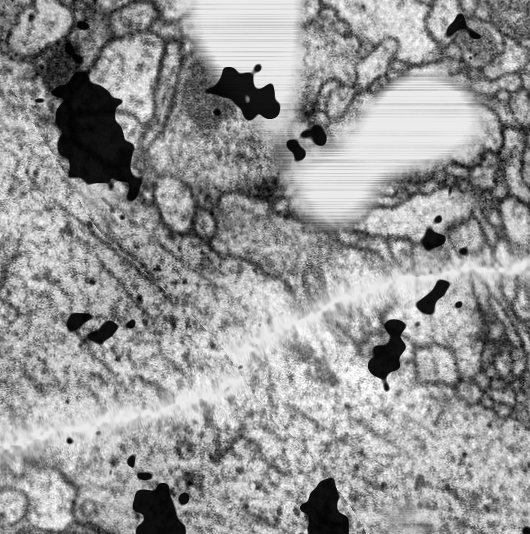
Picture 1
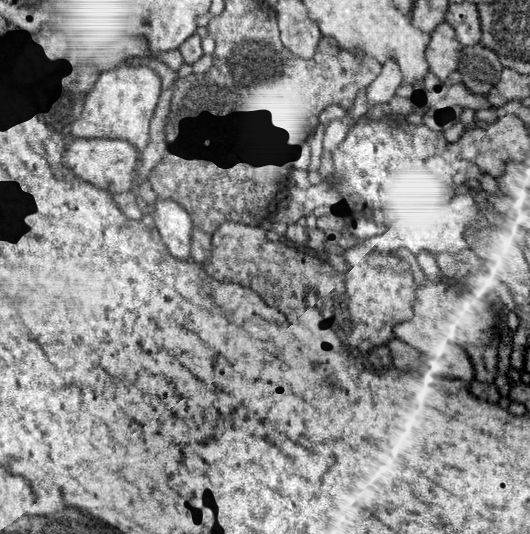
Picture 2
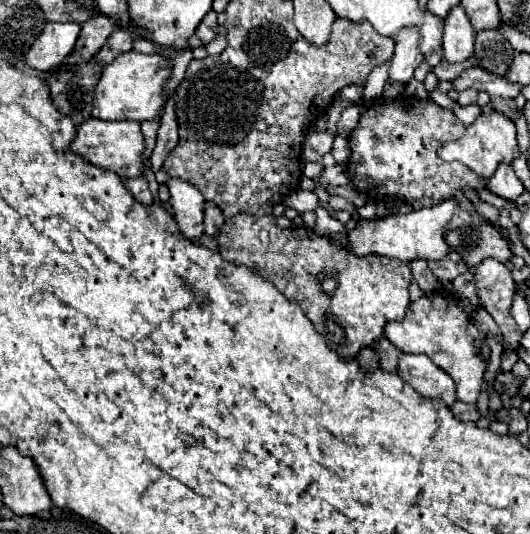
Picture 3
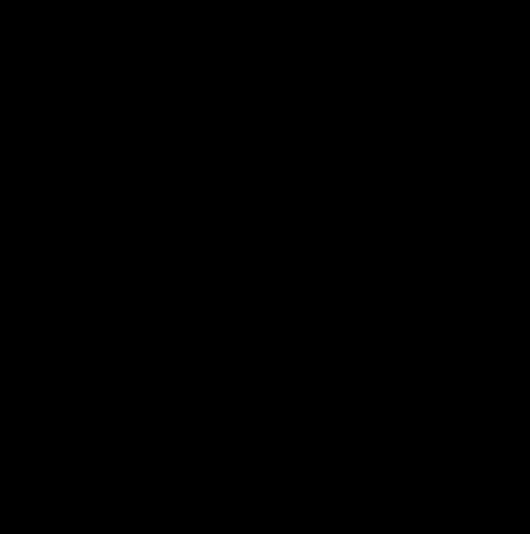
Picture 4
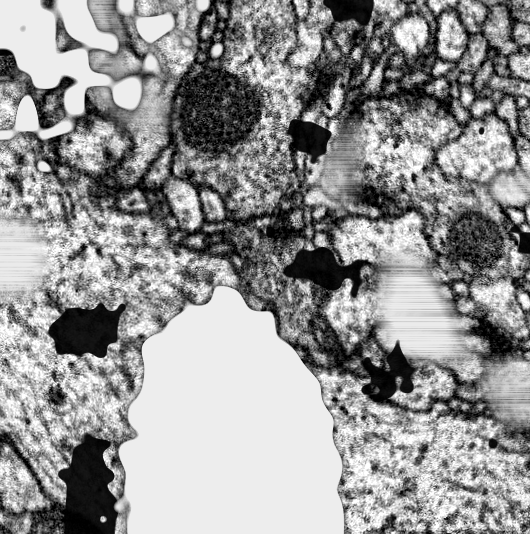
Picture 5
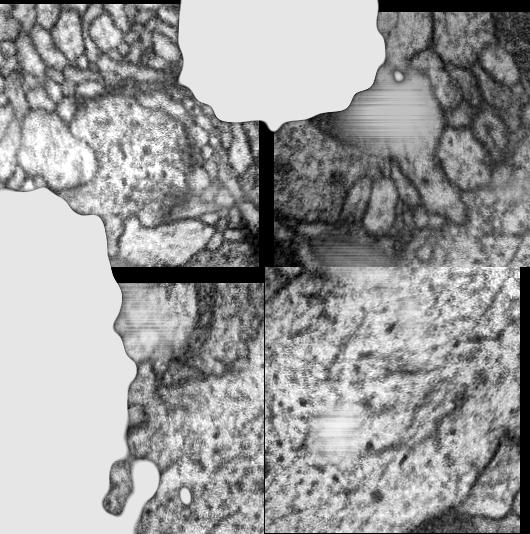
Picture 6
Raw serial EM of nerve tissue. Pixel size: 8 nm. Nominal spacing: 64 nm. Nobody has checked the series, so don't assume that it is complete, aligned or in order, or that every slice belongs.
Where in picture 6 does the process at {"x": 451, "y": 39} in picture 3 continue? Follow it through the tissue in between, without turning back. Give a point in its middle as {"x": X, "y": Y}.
{"x": 67, "y": 37}

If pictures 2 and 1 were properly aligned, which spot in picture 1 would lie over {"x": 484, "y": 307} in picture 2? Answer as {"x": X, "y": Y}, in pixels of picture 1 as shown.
{"x": 469, "y": 312}

